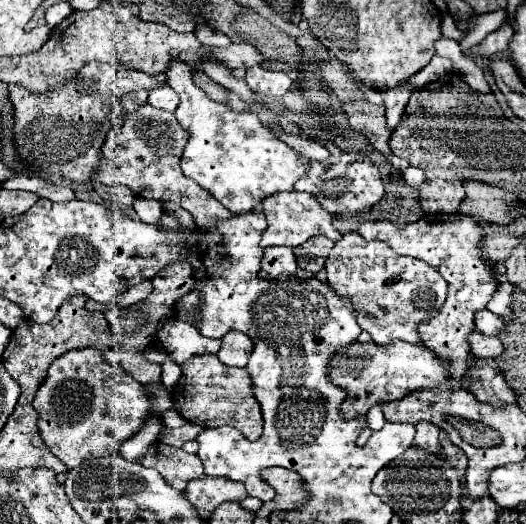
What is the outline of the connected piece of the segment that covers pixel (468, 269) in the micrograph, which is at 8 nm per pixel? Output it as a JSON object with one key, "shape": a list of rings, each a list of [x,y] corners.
{"shape":[[[434,214],[434,216],[422,216],[418,222],[406,224],[402,228],[386,220],[365,222],[357,232],[366,241],[386,242],[396,254],[412,256],[412,258],[428,262],[444,276],[444,280],[448,282],[448,300],[438,310],[438,316],[430,318],[428,324],[420,322],[420,342],[436,358],[446,360],[450,364],[450,374],[460,378],[460,372],[464,370],[464,364],[466,364],[466,356],[470,354],[470,346],[466,338],[474,330],[472,316],[476,314],[476,310],[486,308],[488,300],[492,298],[498,286],[496,274],[490,270],[490,266],[482,258],[480,224],[472,222],[464,214]]]}

